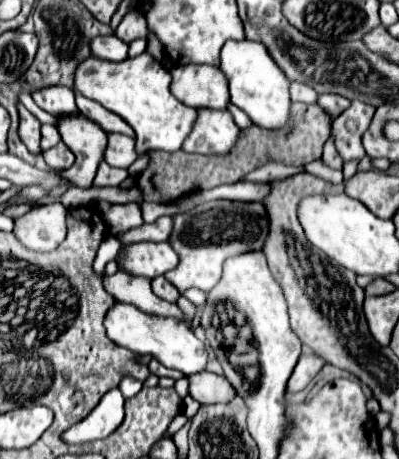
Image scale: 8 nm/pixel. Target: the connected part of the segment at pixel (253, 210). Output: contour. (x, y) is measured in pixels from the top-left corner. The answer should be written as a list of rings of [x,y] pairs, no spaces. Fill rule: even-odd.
[[[209,201],[191,211],[173,215],[173,231],[169,245],[179,255],[179,265],[165,275],[181,293],[189,287],[209,291],[221,279],[221,265],[227,257],[263,249],[269,231],[267,213],[261,203],[241,203],[241,201]]]

